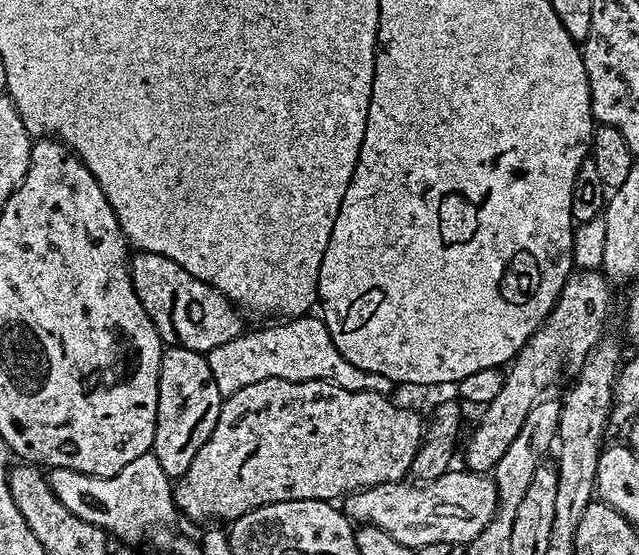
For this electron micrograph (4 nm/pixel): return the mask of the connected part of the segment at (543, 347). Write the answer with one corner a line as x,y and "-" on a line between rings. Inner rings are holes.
575,270
564,282
553,310
546,315
546,321
531,334
528,342
514,357
506,372
506,381
500,394
485,405
482,421
474,428
474,437
466,448
465,467
471,472
489,473
500,462
500,457
512,438
520,434
524,418
537,400
543,399
546,392
562,376
567,368
570,374
576,374
588,358
588,354
598,345
607,331
606,319
610,316
610,291
601,271
583,272

